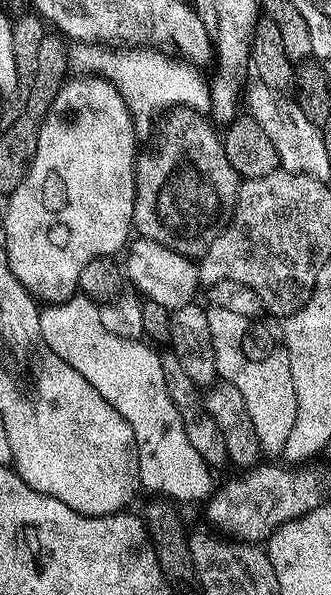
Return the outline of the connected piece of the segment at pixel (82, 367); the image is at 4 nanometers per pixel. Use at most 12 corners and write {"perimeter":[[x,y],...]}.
{"perimeter":[[91,298],[40,312],[42,340],[128,424],[141,487],[213,493],[161,355]]}

